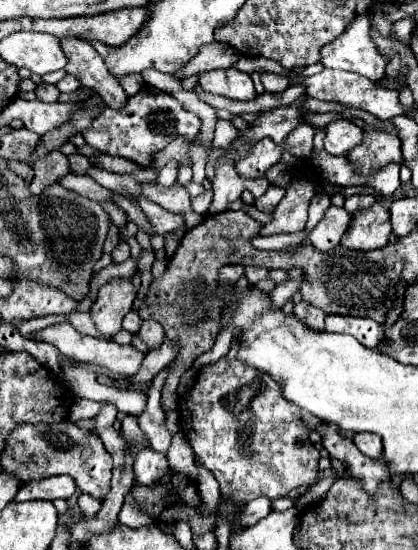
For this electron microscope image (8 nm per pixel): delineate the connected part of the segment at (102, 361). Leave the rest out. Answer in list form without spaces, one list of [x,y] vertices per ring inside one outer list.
[[[70,323],[50,325],[50,327],[34,333],[32,339],[54,345],[60,351],[60,355],[64,355],[68,359],[74,359],[74,361],[80,361],[80,363],[90,363],[90,365],[96,365],[96,367],[104,367],[104,369],[108,369],[112,373],[122,373],[126,377],[136,375],[136,371],[140,369],[140,365],[142,365],[142,361],[146,357],[142,351],[138,351],[132,345],[118,345],[116,341],[110,341],[110,339],[100,339],[100,337],[84,335],[84,333],[76,331]]]

